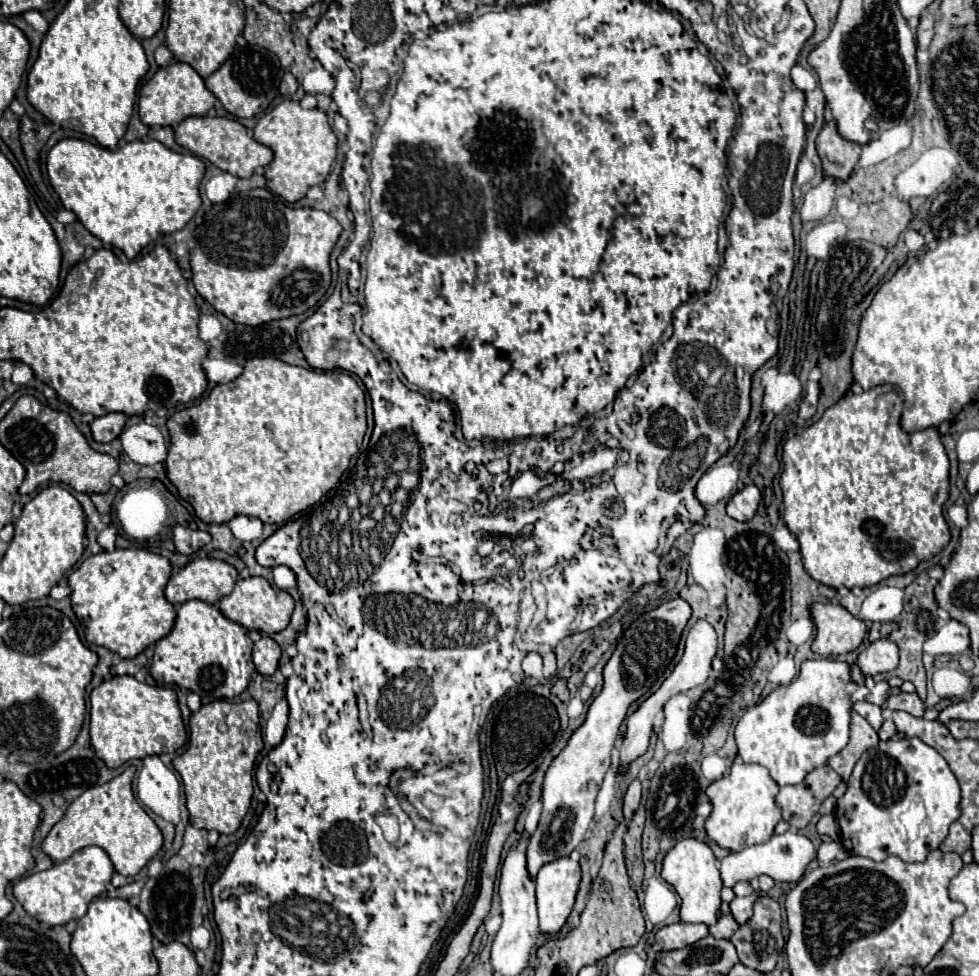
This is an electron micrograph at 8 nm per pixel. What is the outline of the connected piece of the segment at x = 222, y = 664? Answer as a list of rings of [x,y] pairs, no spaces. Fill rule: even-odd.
[[[189,600],[177,610],[175,626],[169,636],[155,644],[151,676],[163,686],[179,686],[201,696],[203,704],[213,700],[231,700],[239,696],[255,672],[251,660],[253,642],[249,630],[227,620],[217,606]]]

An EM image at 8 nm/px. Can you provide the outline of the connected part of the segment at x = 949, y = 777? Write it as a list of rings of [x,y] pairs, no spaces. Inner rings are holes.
[[[919,738],[887,740],[869,748],[855,764],[847,792],[837,800],[835,820],[841,828],[841,844],[853,856],[865,856],[877,862],[887,856],[899,856],[901,860],[921,862],[931,850],[939,848],[949,826],[959,818],[959,802],[957,778],[937,750],[929,748]],[[877,786],[885,786],[879,800]],[[917,794],[925,798],[925,820],[909,832],[909,826],[901,822],[901,816],[909,810],[909,802]]]

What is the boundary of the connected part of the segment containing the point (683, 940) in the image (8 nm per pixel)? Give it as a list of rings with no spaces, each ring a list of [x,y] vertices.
[[[677,922],[671,926],[663,926],[655,934],[655,942],[661,944],[663,950],[679,950],[685,948],[709,934],[705,924],[685,924]]]

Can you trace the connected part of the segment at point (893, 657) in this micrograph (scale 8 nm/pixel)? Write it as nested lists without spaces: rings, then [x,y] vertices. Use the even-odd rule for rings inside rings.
[[[881,638],[873,644],[869,644],[857,658],[857,664],[861,668],[861,672],[865,676],[875,676],[875,674],[883,674],[883,672],[893,672],[899,664],[899,654],[897,654],[897,646],[887,640]]]

